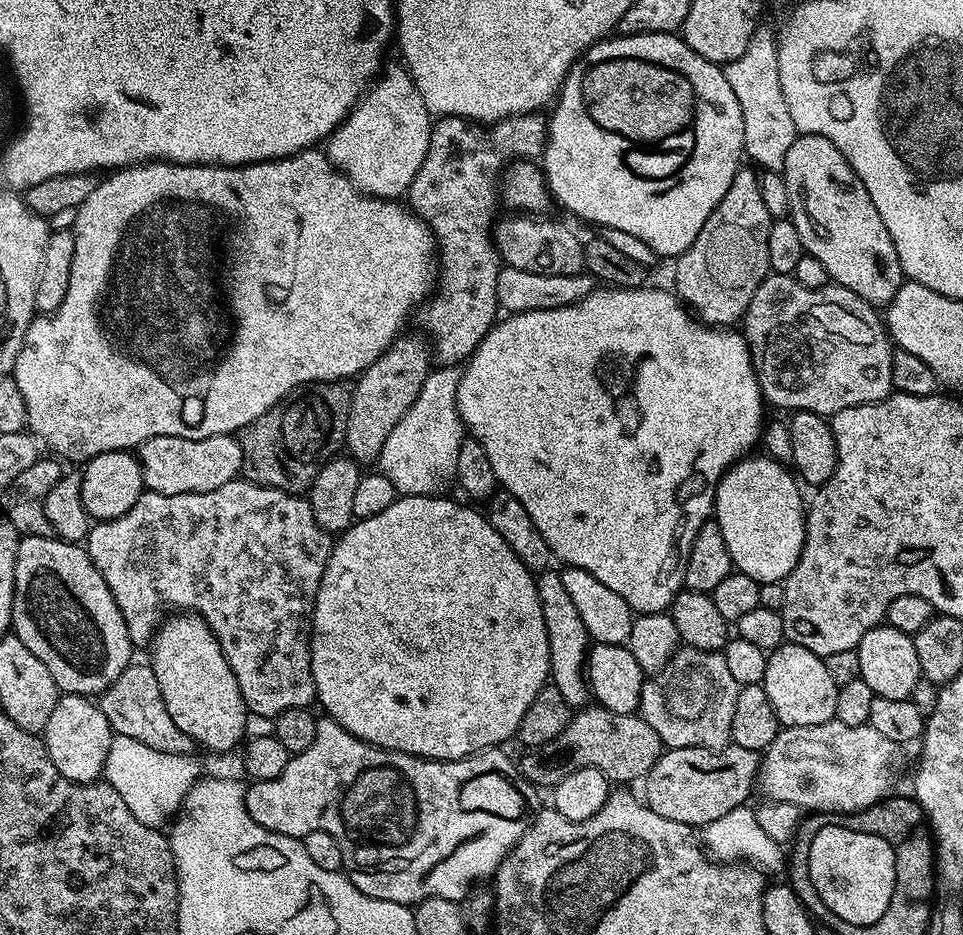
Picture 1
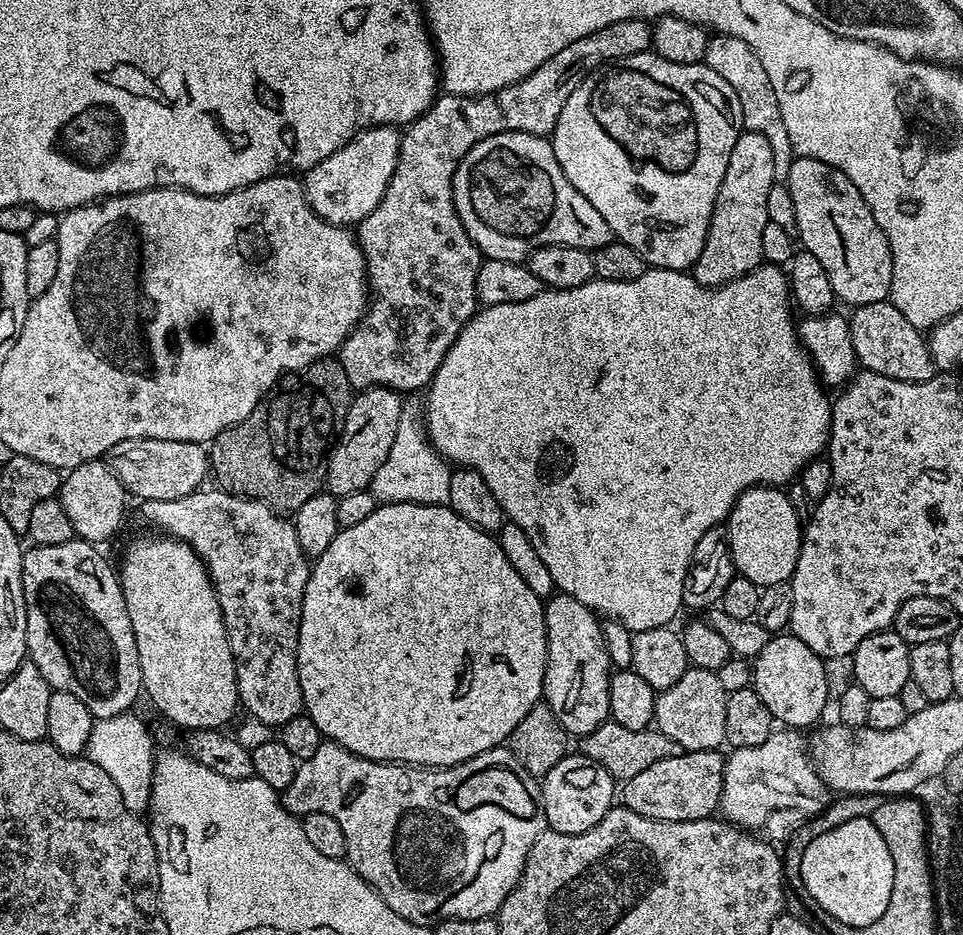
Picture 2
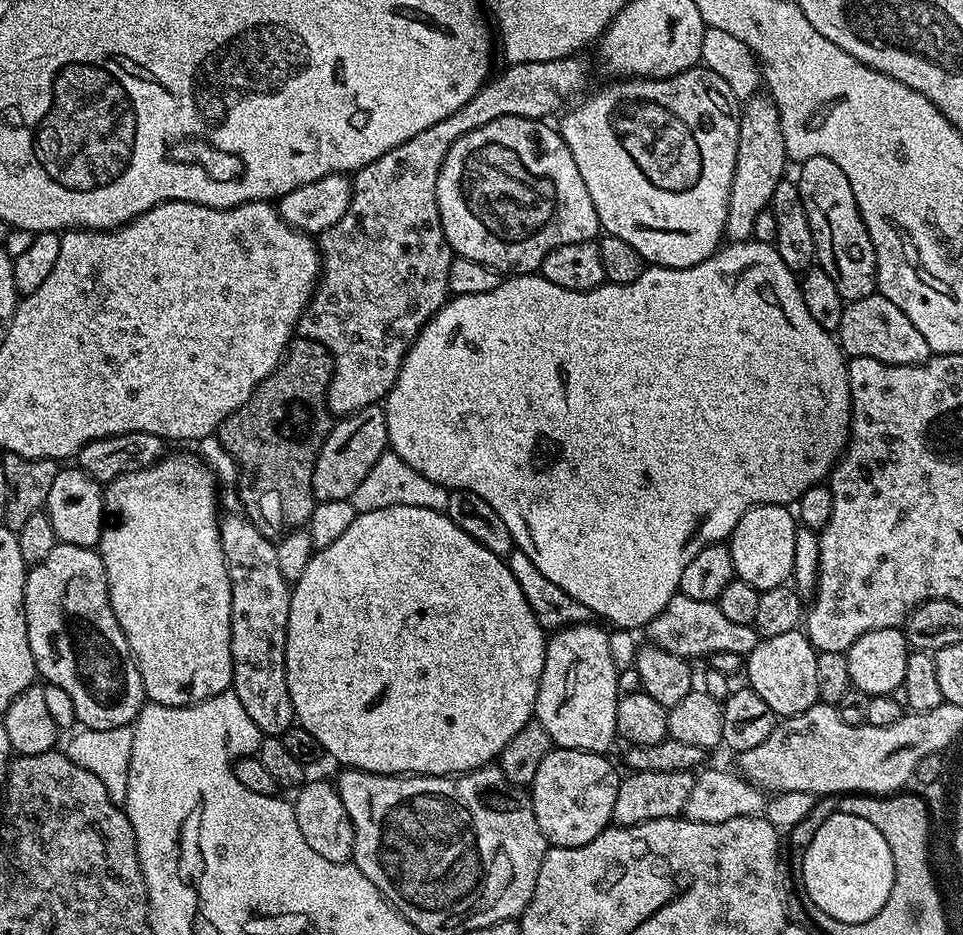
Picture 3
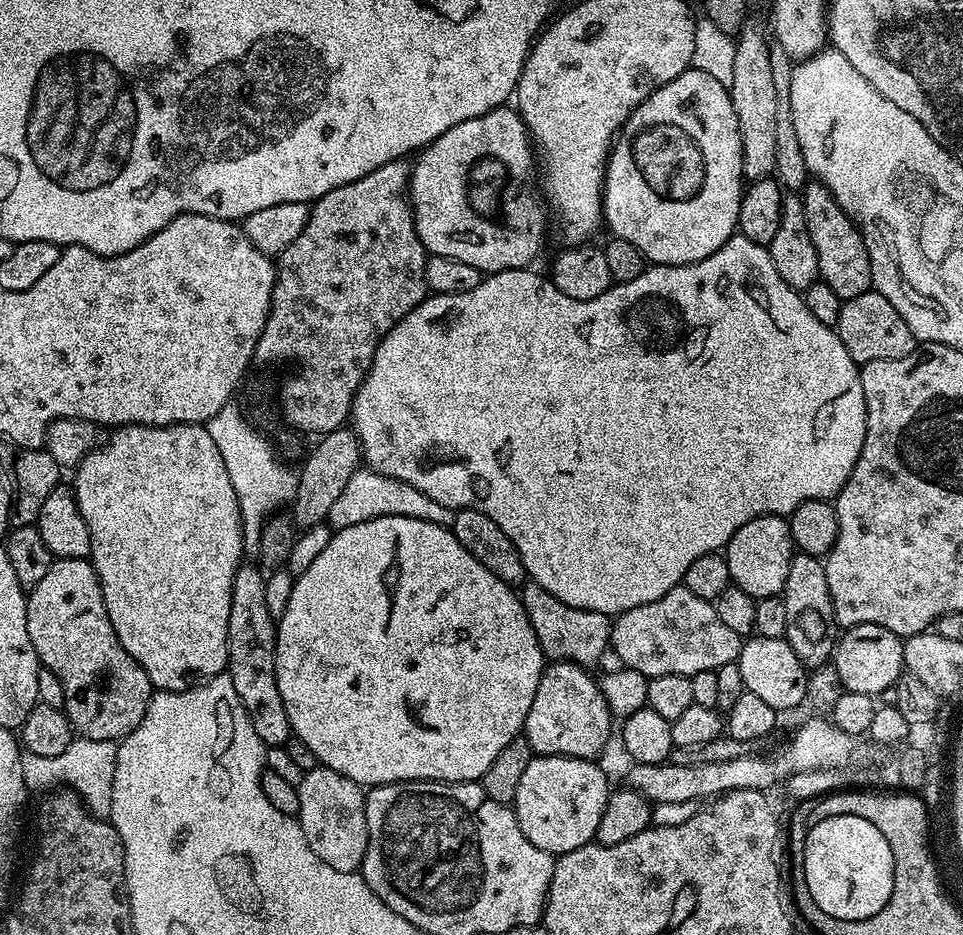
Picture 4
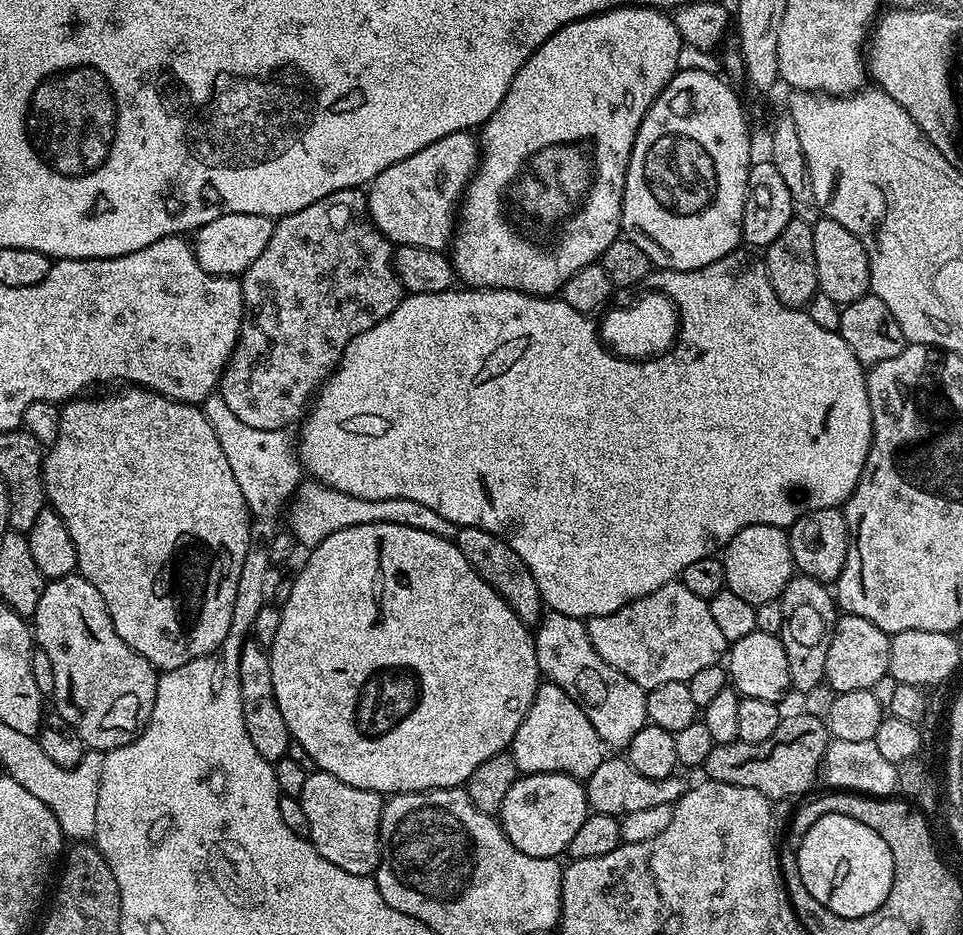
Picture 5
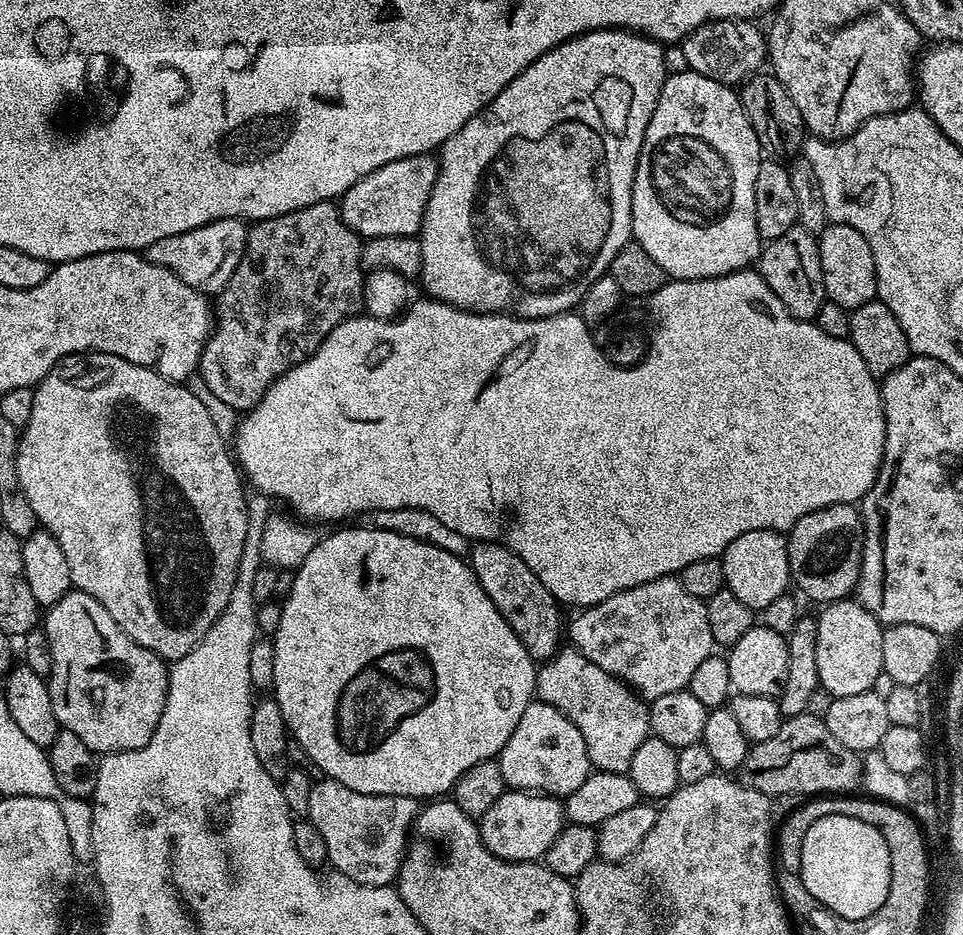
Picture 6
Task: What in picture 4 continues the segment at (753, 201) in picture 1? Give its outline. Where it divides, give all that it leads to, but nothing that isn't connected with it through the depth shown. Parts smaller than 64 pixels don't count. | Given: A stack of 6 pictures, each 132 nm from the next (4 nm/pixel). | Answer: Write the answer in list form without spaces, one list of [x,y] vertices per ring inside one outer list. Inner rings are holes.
[[[751,26],[745,27],[743,31],[735,37],[736,49],[734,50],[734,82],[730,85],[732,101],[734,102],[734,114],[738,114],[738,130],[742,138],[742,170],[744,171],[744,180],[751,182],[753,180],[762,180],[771,177],[775,173],[775,155],[777,153],[777,91],[774,90],[773,73],[770,71],[770,43],[769,37],[764,37],[762,33]]]

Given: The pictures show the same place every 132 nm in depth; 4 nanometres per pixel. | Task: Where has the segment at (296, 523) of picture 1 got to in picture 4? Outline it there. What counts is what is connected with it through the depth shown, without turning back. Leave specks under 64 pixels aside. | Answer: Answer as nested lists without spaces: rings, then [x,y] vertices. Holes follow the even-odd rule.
[[[241,563],[239,570],[234,574],[230,598],[226,674],[234,682],[234,690],[238,690],[242,706],[250,718],[250,726],[254,726],[254,734],[258,734],[258,738],[262,738],[266,746],[283,746],[293,734],[290,718],[286,718],[286,706],[282,706],[282,694],[278,694],[277,621],[270,614],[270,610],[266,610],[265,573],[253,564]]]

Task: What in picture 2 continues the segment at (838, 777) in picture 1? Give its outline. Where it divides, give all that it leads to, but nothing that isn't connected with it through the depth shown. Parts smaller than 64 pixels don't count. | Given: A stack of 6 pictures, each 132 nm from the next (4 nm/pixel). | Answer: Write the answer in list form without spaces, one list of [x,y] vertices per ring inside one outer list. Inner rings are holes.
[[[776,730],[762,746],[732,748],[727,753],[719,806],[725,821],[745,830],[760,830],[774,810],[802,810],[805,814],[825,811],[830,789],[809,755],[809,745],[800,736],[796,730]]]

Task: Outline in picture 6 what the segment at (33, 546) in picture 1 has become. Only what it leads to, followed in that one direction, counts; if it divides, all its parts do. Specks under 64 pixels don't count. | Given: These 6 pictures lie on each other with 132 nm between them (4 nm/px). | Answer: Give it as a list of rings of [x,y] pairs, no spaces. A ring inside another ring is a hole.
[[[70,591],[51,605],[43,613],[42,627],[52,655],[52,673],[46,678],[50,702],[54,706],[54,718],[61,728],[78,734],[90,751],[97,754],[125,752],[146,746],[156,733],[166,706],[169,665],[158,654],[146,650],[146,646],[138,646],[138,642],[131,640],[122,626],[110,618],[110,610],[85,592]]]

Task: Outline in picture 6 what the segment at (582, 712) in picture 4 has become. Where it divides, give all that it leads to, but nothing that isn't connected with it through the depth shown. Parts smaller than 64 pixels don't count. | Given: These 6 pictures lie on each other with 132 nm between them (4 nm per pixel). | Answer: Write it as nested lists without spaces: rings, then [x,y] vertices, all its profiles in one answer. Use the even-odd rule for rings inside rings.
[[[536,698],[522,710],[514,734],[502,746],[499,754],[500,769],[505,785],[512,790],[535,792],[545,796],[563,798],[574,794],[582,782],[586,782],[592,763],[586,750],[586,738],[562,710]]]

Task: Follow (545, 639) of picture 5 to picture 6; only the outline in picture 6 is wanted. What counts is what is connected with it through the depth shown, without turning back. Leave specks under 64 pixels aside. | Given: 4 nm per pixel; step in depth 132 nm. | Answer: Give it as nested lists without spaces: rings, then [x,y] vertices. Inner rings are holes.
[[[561,647],[550,660],[543,661],[536,673],[535,695],[562,710],[586,738],[586,750],[593,769],[627,773],[630,758],[650,735],[648,704],[617,676],[594,666],[577,648]]]

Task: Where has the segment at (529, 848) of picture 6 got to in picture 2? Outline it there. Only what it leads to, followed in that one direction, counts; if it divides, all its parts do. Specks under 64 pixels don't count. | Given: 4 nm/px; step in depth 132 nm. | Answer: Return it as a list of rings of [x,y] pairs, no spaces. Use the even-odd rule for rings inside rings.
[[[569,754],[561,758],[558,766],[554,766],[554,770],[550,770],[542,777],[542,787],[540,789],[540,802],[544,805],[544,817],[548,823],[548,828],[558,834],[582,834],[586,830],[590,830],[590,826],[598,826],[598,822],[602,822],[602,818],[606,818],[606,814],[614,806],[612,795],[618,792],[617,781],[602,766],[598,766],[598,762],[594,762],[583,754]]]

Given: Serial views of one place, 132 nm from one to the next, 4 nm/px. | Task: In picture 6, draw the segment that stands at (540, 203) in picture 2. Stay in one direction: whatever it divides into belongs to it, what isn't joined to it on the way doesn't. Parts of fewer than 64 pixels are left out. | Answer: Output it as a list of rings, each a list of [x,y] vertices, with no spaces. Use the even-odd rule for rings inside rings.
[[[432,154],[398,158],[354,182],[350,190],[339,197],[340,216],[361,238],[374,236],[416,236],[424,221],[426,202],[440,165]]]

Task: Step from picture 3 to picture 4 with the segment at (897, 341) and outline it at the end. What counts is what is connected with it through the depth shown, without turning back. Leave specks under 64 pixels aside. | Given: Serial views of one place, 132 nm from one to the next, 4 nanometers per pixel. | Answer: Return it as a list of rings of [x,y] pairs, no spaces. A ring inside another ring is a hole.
[[[870,290],[866,294],[858,294],[858,298],[850,298],[843,301],[838,314],[838,322],[835,326],[838,338],[842,338],[842,346],[846,346],[850,358],[861,366],[879,360],[897,360],[906,358],[918,346],[916,335],[906,326],[902,314],[882,298],[882,294]]]

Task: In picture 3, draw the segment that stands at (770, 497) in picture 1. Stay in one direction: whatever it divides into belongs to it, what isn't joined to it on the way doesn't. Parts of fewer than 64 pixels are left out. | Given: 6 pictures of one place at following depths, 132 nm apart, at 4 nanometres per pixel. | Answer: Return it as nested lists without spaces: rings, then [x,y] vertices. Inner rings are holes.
[[[756,504],[749,512],[742,514],[738,526],[734,526],[730,537],[730,547],[732,549],[732,557],[734,558],[736,576],[742,582],[750,582],[750,586],[757,588],[760,593],[764,593],[772,587],[787,585],[792,579],[794,538],[796,537],[797,527],[797,517],[783,504]]]

